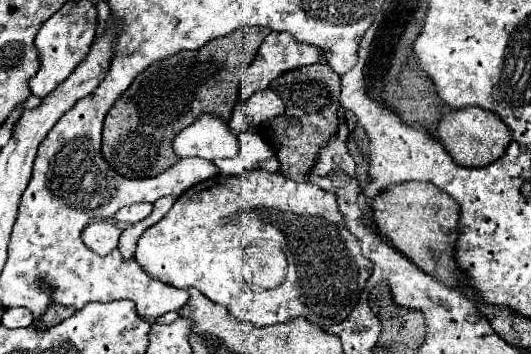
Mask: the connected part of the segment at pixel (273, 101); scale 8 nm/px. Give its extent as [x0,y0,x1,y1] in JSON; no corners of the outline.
[243,89,285,126]

